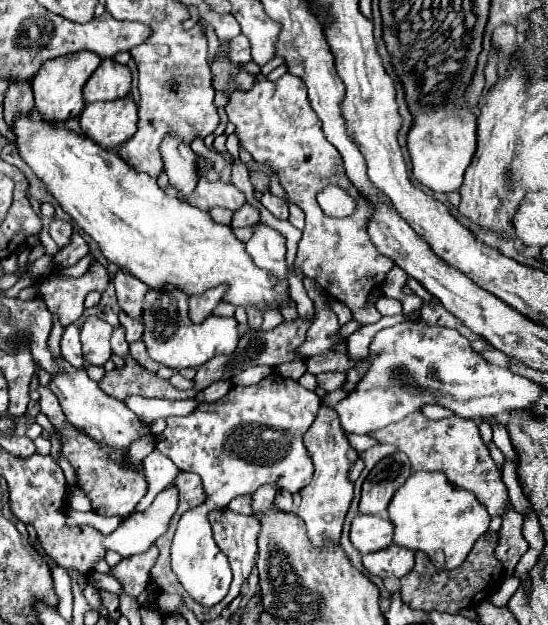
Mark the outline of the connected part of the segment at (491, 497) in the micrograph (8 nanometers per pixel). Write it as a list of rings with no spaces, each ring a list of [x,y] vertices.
[[[413,412],[407,418],[385,426],[373,434],[381,444],[393,444],[401,452],[405,452],[411,460],[413,470],[431,470],[447,474],[449,482],[455,486],[469,490],[477,496],[477,500],[487,508],[489,516],[503,516],[509,508],[507,486],[501,480],[501,470],[489,456],[487,446],[483,444],[477,424],[473,420],[451,416],[443,420],[427,420],[421,412]]]

